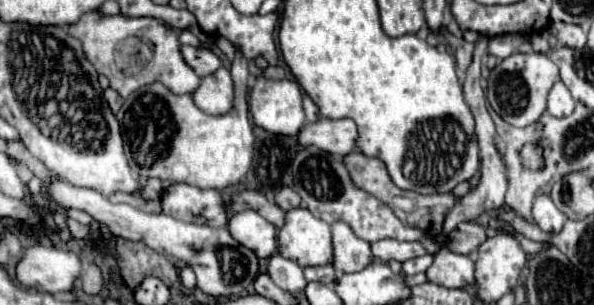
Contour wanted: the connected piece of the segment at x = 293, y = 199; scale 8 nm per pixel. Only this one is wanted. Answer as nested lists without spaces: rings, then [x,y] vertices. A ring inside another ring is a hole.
[[[284,187],[284,189],[280,189],[280,191],[276,193],[276,203],[278,203],[284,211],[290,211],[290,209],[300,207],[302,199],[300,199],[300,195],[298,195],[296,191],[292,191],[290,187]]]

